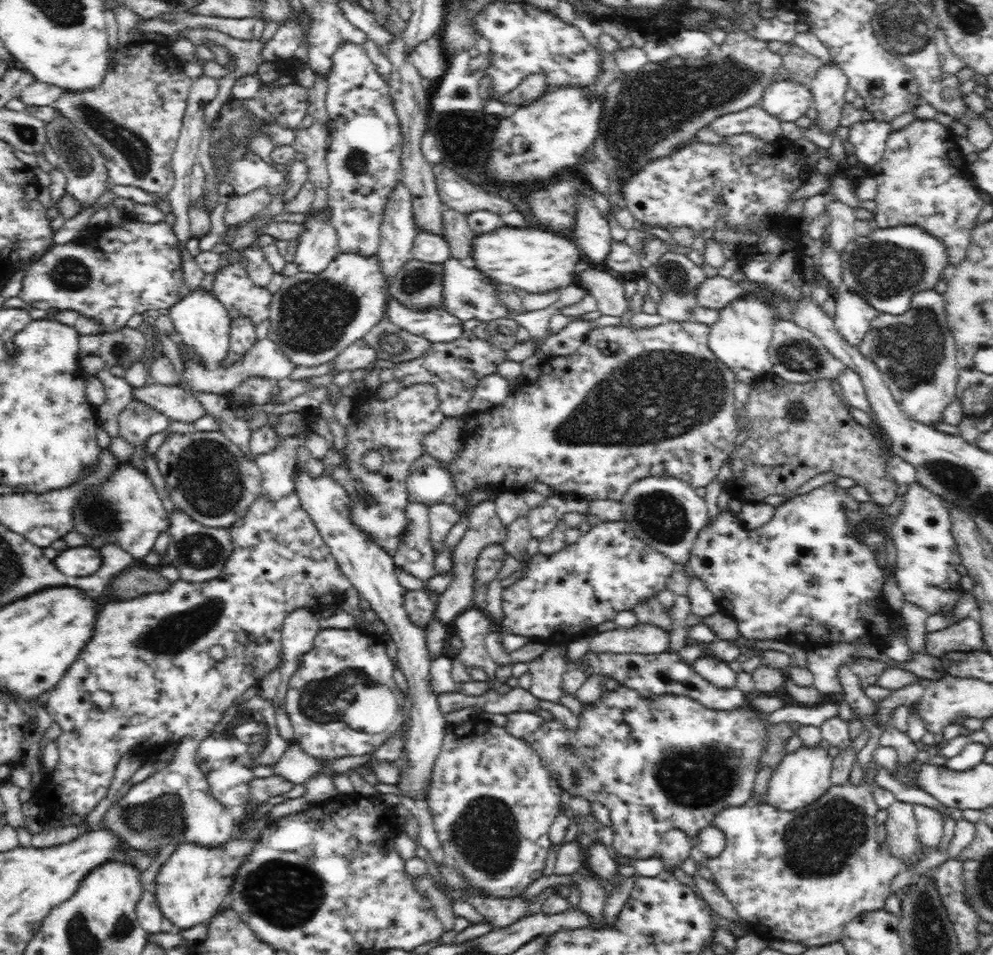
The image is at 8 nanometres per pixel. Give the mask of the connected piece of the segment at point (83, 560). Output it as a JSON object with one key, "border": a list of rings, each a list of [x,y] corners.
{"border":[[[79,547],[66,548],[52,562],[67,578],[81,578],[98,572],[103,564],[103,559],[98,549]]]}

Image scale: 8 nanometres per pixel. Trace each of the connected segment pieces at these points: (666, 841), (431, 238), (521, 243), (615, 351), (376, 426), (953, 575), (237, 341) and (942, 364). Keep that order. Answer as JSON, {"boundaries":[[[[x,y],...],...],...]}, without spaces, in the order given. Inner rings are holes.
{"boundaries":[[[[682,829],[668,830],[661,838],[659,844],[660,858],[663,860],[666,868],[666,873],[670,874],[672,868],[678,868],[690,856],[690,843],[689,836],[682,832]]],[[[420,230],[414,238],[411,254],[416,260],[440,264],[451,257],[451,248],[445,237]]],[[[505,225],[496,232],[476,234],[472,240],[472,258],[482,274],[509,289],[542,294],[566,286],[580,286],[576,264],[582,258],[581,252],[572,240],[550,232]]],[[[694,320],[686,322],[670,322],[646,327],[645,329],[630,329],[627,327],[602,326],[592,329],[582,346],[574,354],[568,356],[552,356],[552,360],[542,364],[541,373],[536,382],[513,391],[510,396],[497,407],[473,413],[464,419],[465,445],[458,456],[444,467],[452,475],[456,492],[463,495],[468,490],[495,489],[495,490],[530,490],[536,482],[544,482],[556,492],[571,492],[580,494],[590,500],[621,501],[628,487],[637,480],[649,476],[672,476],[686,481],[692,488],[708,486],[720,472],[720,468],[729,460],[729,454],[735,449],[735,440],[739,432],[737,419],[738,404],[734,398],[734,387],[737,382],[735,370],[718,360],[708,345],[711,327]]],[[[414,384],[408,388],[403,387],[394,397],[382,402],[378,396],[370,398],[370,414],[360,418],[352,414],[350,424],[344,427],[344,450],[330,475],[353,498],[348,511],[354,525],[358,525],[392,556],[397,552],[406,532],[405,508],[411,502],[406,478],[411,472],[412,463],[426,453],[421,443],[422,438],[434,432],[446,417],[439,407],[437,388],[433,384]],[[370,450],[377,450],[384,459],[380,472],[370,472],[362,464],[361,457]],[[360,498],[372,498],[374,503],[368,505],[367,501]]],[[[917,482],[910,483],[904,497],[904,506],[891,526],[896,547],[895,575],[905,601],[916,604],[928,615],[951,613],[963,595],[958,566],[962,563],[952,533],[950,511],[944,501]]],[[[236,316],[231,320],[230,347],[220,367],[227,367],[241,359],[247,350],[255,346],[257,335],[252,321],[247,316]]],[[[934,289],[918,292],[904,314],[879,313],[871,328],[874,340],[869,359],[879,368],[901,411],[926,426],[940,424],[944,408],[957,400],[958,382],[955,341],[947,324],[943,295]]]]}

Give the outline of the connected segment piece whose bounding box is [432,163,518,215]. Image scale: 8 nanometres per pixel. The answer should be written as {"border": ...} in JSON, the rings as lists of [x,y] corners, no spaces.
{"border":[[[432,164],[439,198],[447,209],[464,215],[476,210],[489,210],[496,214],[508,214],[518,210],[512,202],[504,200],[493,192],[484,192],[476,184],[470,184],[452,169],[441,164]]]}

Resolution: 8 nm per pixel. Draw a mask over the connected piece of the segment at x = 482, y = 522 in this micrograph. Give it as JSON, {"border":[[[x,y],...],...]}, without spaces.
{"border":[[[483,501],[476,505],[469,513],[468,522],[466,534],[453,553],[453,580],[444,593],[440,594],[439,602],[436,603],[434,618],[445,625],[452,625],[457,616],[468,610],[470,606],[472,596],[474,596],[473,573],[480,551],[492,544],[503,545],[507,540],[507,526],[500,521],[495,510],[495,503],[492,501]]]}

